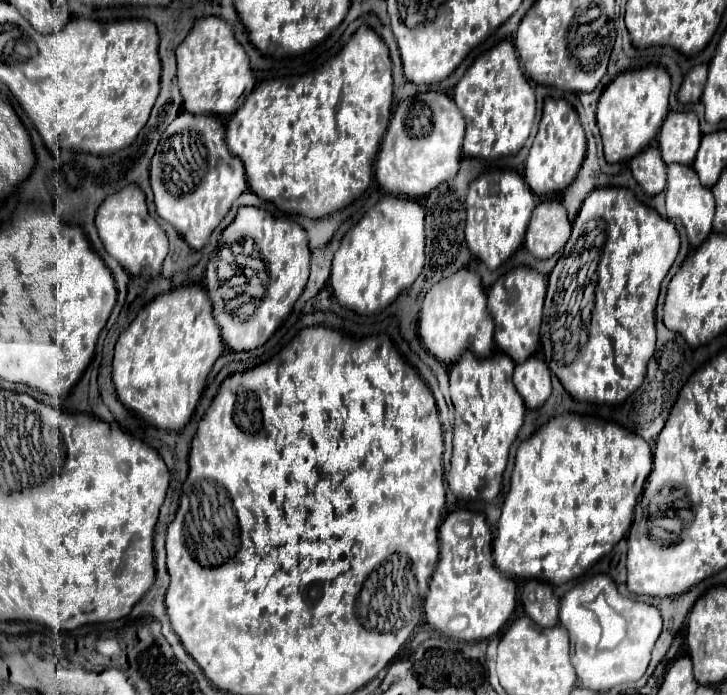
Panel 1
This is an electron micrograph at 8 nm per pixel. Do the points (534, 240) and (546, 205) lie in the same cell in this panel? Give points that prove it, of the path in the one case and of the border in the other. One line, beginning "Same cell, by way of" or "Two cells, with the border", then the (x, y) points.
Same cell, by way of (539, 223)

